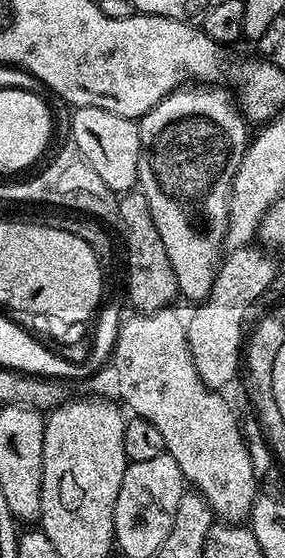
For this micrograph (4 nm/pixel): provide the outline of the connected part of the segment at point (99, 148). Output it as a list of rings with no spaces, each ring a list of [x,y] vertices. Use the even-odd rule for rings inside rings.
[[[79,107],[72,115],[72,136],[70,141],[78,147],[78,151],[94,167],[94,172],[102,178],[102,183],[113,195],[123,195],[137,188],[138,159],[140,158],[140,126],[131,117],[114,115],[114,111],[102,111],[102,107]]]

